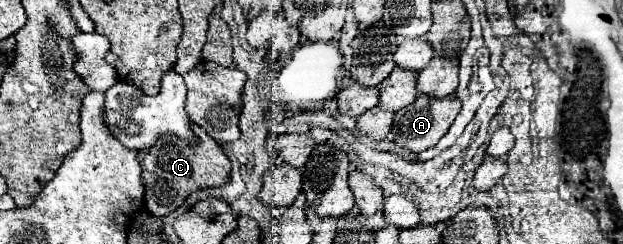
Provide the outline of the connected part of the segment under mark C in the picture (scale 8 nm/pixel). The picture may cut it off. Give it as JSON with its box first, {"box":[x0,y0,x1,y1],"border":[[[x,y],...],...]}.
{"box":[141,124,231,216],"border":[[[191,124],[191,130],[197,138],[197,144],[189,144],[187,140],[175,136],[175,134],[165,134],[163,138],[157,140],[157,144],[153,148],[149,148],[147,152],[151,154],[149,158],[141,152],[141,168],[143,168],[143,186],[145,186],[145,208],[153,214],[153,216],[165,216],[169,212],[173,212],[177,206],[181,206],[185,202],[185,198],[199,190],[199,188],[207,188],[207,186],[219,186],[227,180],[229,172],[231,172],[231,162],[229,158],[223,154],[221,146],[207,136],[207,132],[197,126]]]}

